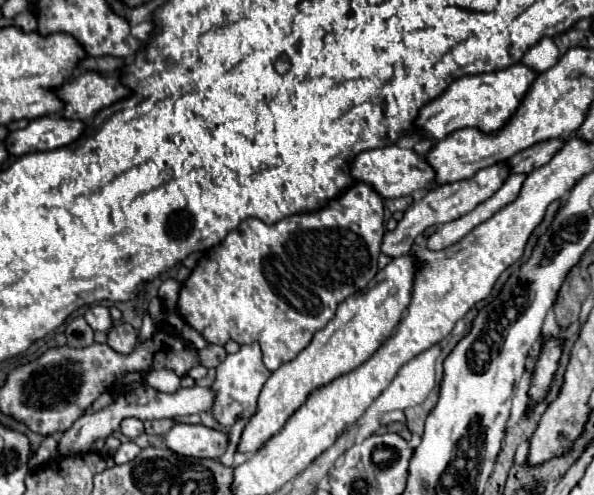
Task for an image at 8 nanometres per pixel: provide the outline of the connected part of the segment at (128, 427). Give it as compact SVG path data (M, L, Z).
M125 418L119 426L119 430L127 436L127 438L137 438L139 434L143 434L143 422L139 418Z

